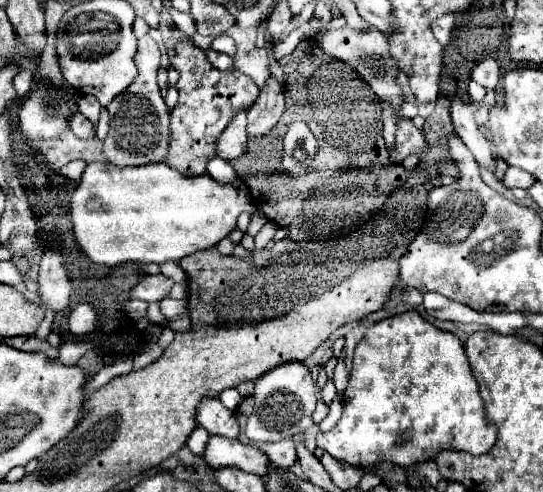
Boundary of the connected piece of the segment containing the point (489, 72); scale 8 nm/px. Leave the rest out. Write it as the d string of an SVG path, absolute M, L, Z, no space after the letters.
M486 58L482 60L474 70L472 70L472 80L478 82L480 86L492 90L496 88L498 80L500 80L500 66L494 58Z

